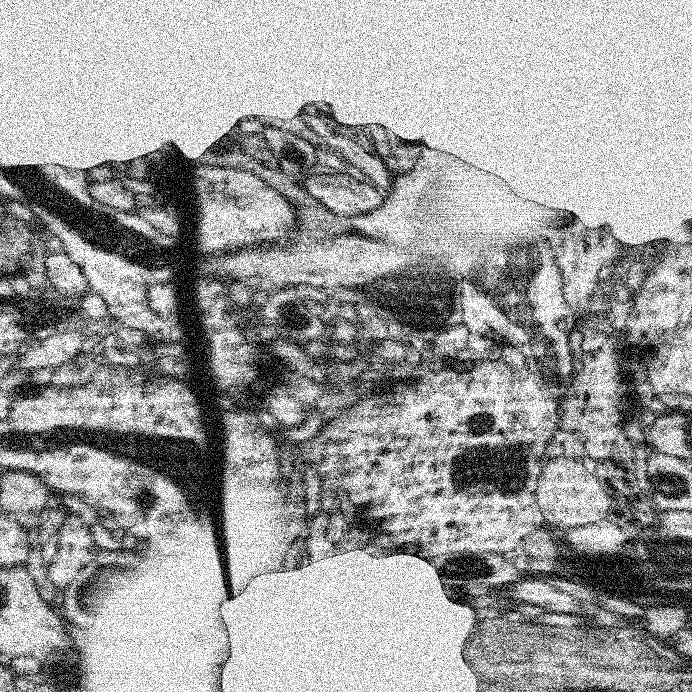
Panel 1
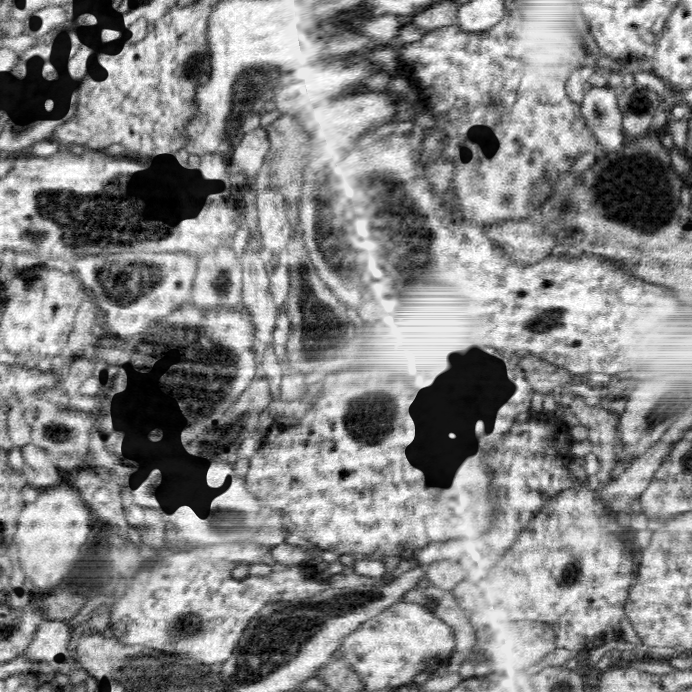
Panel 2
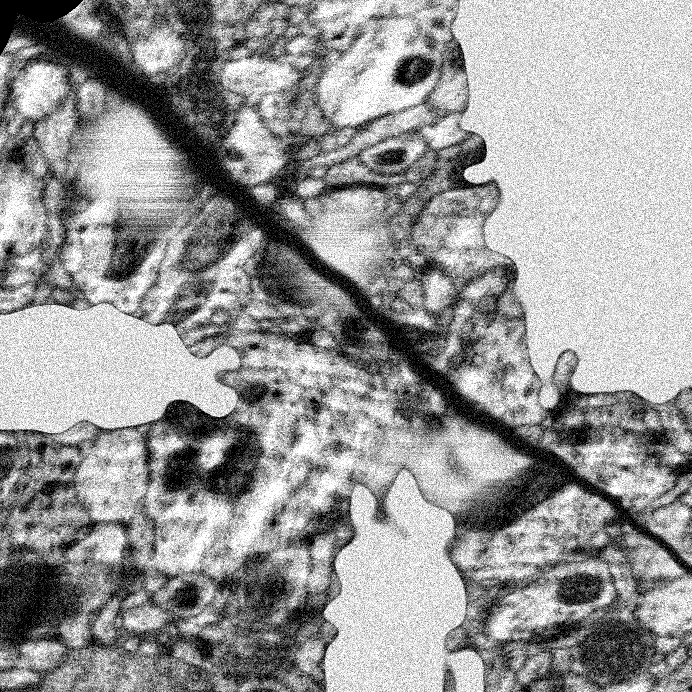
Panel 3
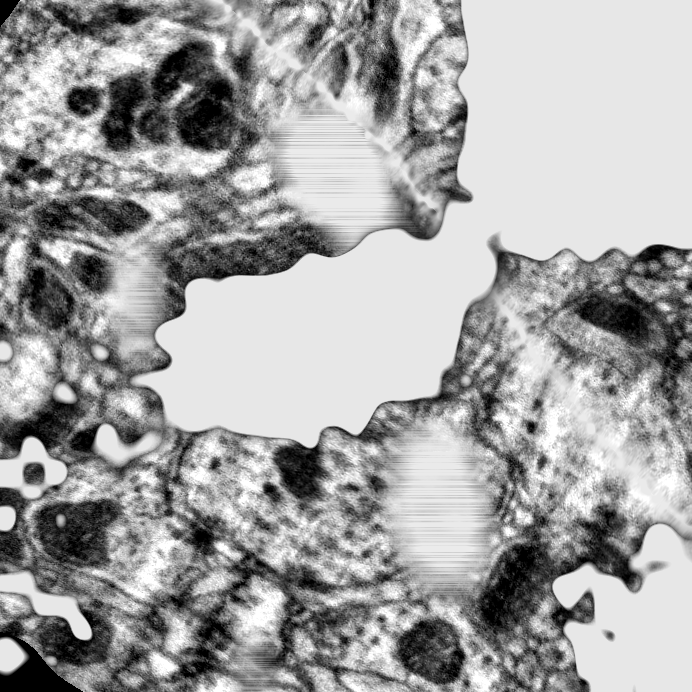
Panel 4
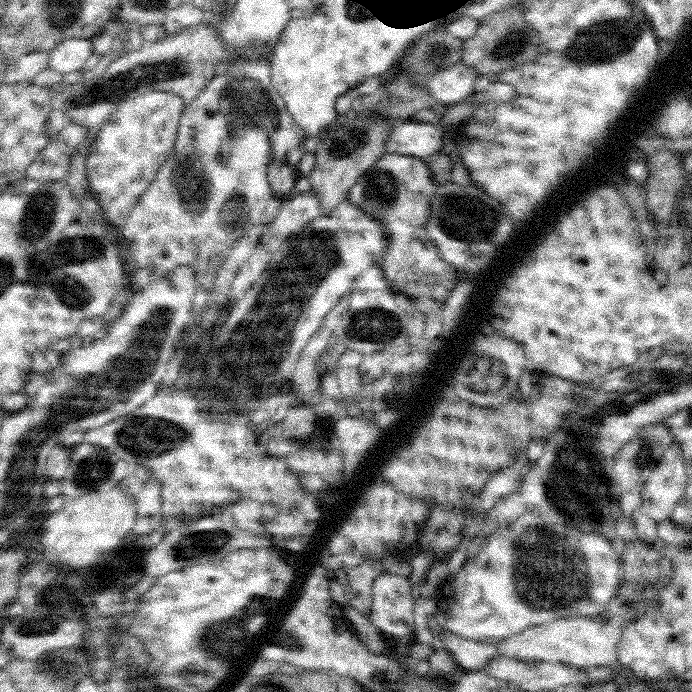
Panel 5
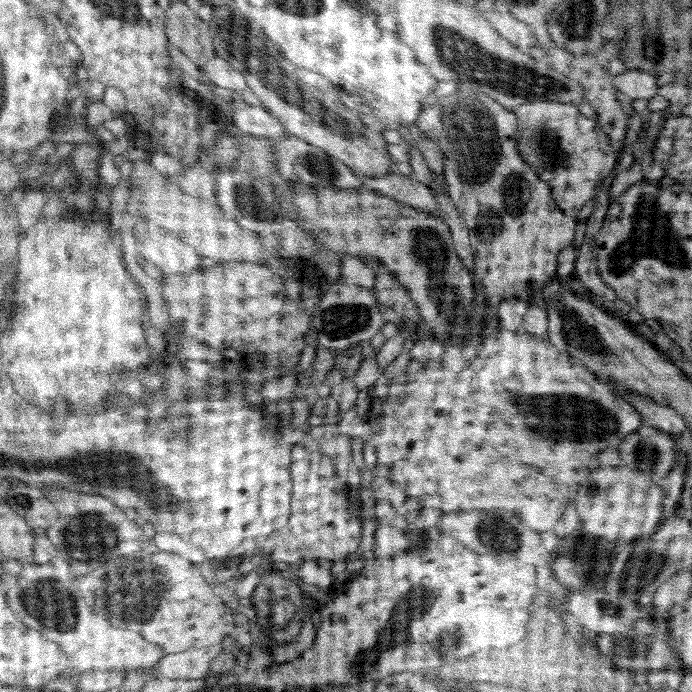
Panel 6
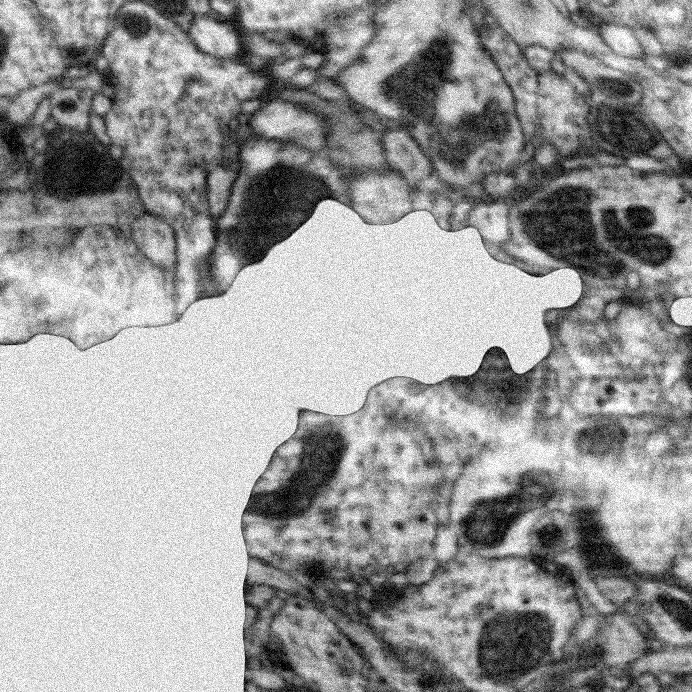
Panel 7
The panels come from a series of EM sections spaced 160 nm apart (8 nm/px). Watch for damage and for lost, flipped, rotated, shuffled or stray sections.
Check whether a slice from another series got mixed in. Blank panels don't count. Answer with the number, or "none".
none

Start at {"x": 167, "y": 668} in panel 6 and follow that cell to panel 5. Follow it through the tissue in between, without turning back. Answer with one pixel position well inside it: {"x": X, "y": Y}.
{"x": 471, "y": 655}

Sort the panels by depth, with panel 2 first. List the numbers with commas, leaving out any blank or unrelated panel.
2, 7, 4, 5, 6, 1, 3

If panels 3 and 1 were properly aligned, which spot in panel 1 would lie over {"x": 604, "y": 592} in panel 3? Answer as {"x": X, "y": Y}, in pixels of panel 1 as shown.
{"x": 83, "y": 605}

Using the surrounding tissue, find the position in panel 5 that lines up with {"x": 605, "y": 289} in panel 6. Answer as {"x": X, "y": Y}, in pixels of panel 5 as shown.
{"x": 86, "y": 323}

